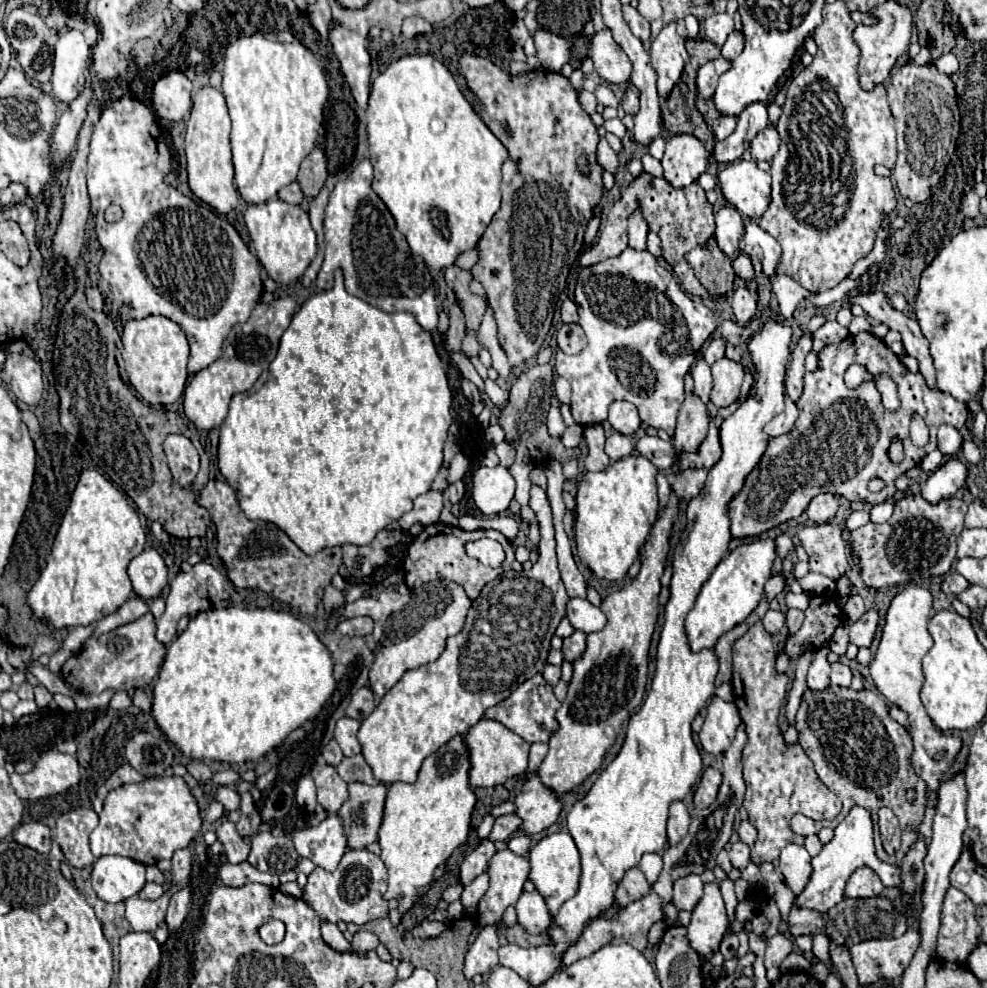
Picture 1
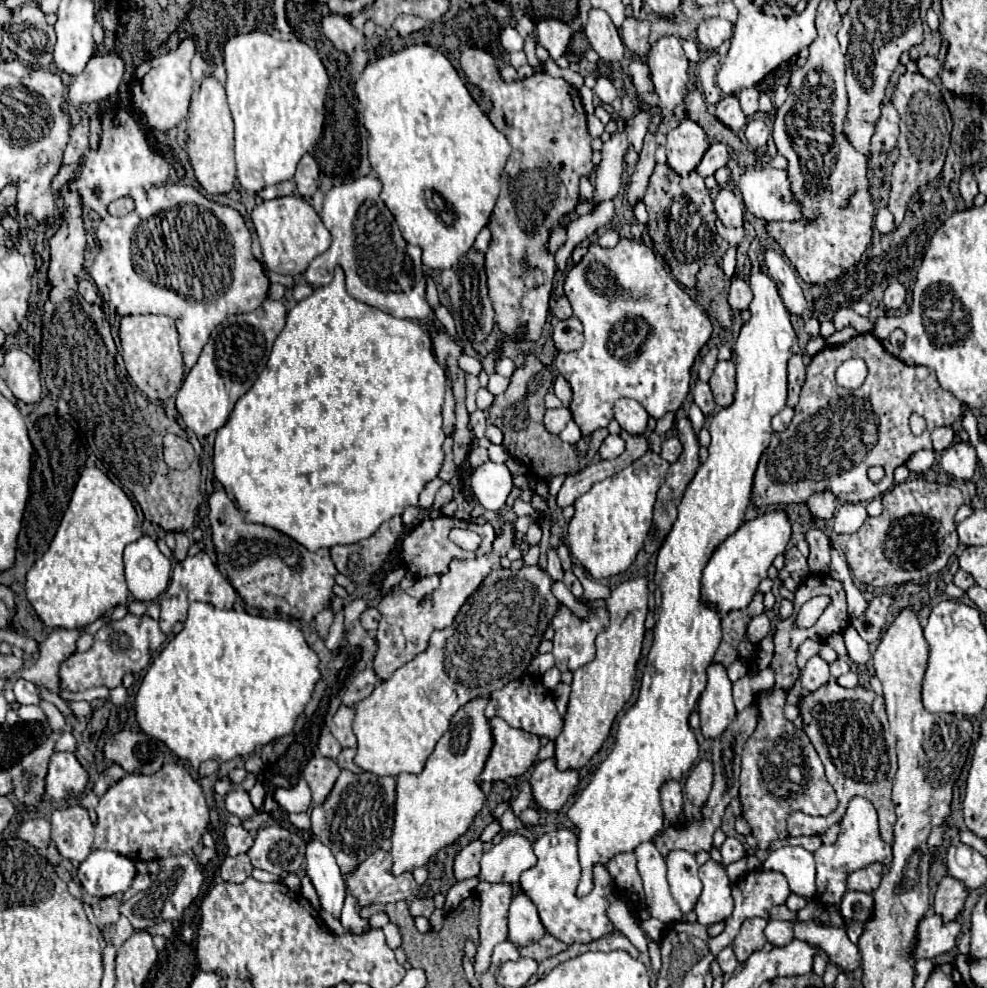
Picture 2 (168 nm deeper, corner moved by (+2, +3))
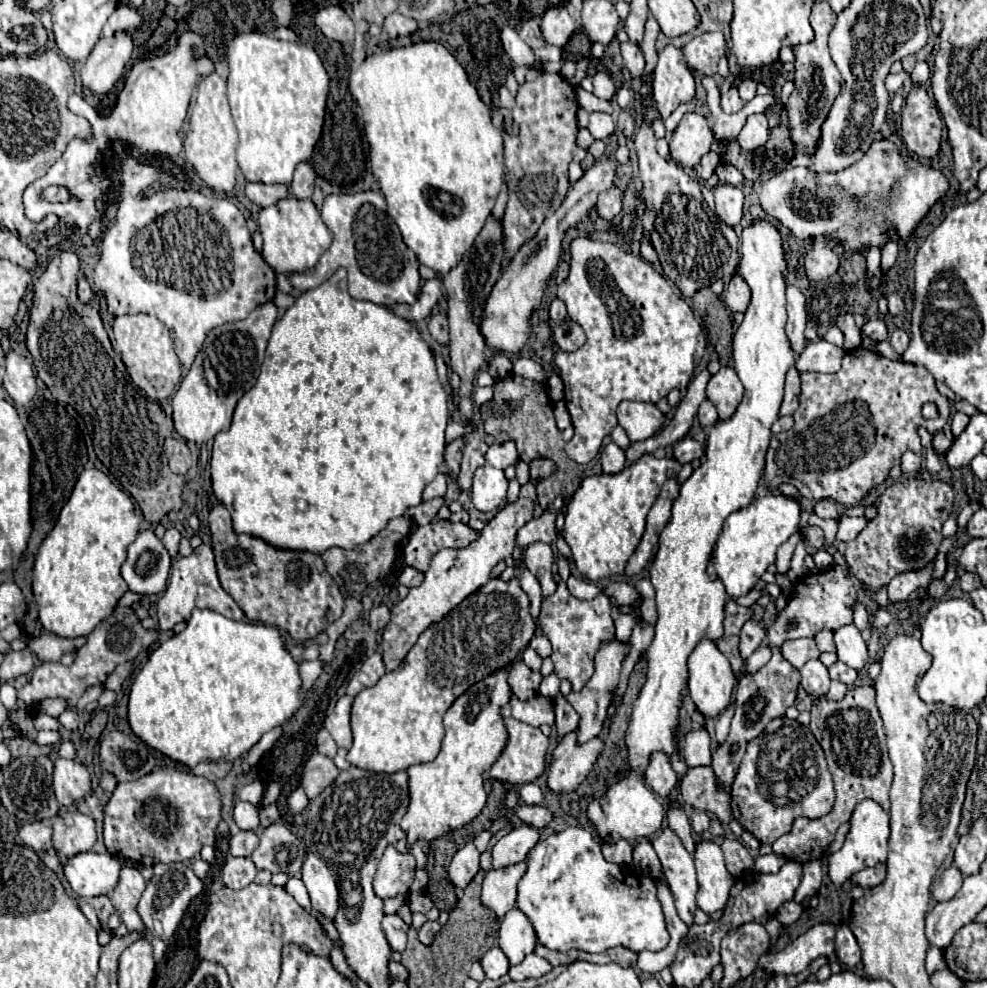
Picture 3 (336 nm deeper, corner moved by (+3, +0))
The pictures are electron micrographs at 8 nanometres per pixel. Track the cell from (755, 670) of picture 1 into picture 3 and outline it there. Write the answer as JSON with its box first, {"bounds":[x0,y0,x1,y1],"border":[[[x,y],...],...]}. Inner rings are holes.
{"bounds":[731,717,835,845],"border":[[[787,717],[773,719],[767,725],[767,729],[761,733],[761,737],[753,739],[747,745],[747,753],[731,785],[733,817],[741,823],[743,829],[753,833],[761,843],[769,843],[769,845],[779,837],[787,835],[797,817],[815,819],[815,817],[827,815],[833,807],[833,799],[835,799],[833,779],[831,779],[831,773],[827,771],[821,745],[817,743],[809,727],[803,727],[801,723],[791,721]],[[781,755],[789,759],[781,759]],[[757,765],[759,765],[759,771],[757,771]],[[771,767],[777,771],[787,771],[789,775],[787,781],[791,785],[787,785],[787,793],[775,793],[779,797],[773,797],[773,785],[767,781],[767,773],[771,771]]]}

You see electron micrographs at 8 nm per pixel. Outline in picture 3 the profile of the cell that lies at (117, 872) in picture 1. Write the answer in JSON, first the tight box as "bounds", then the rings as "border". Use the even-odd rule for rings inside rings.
{"bounds":[63,851,121,897],"border":[[[93,851],[77,853],[63,865],[65,879],[79,897],[111,893],[119,881],[119,869],[121,863],[113,855],[99,855]]]}

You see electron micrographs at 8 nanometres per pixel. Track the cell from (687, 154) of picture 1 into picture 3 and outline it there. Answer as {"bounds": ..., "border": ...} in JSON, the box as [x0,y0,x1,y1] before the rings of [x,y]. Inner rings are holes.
{"bounds":[669,113,715,167],"border":[[[685,113],[669,143],[671,157],[683,167],[695,167],[715,145],[713,131],[701,113]]]}

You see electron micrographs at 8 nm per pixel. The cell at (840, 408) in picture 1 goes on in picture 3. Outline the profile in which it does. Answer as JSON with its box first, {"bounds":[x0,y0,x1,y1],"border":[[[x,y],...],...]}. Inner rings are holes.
{"bounds":[765,347,951,507],"border":[[[857,347],[857,351],[845,353],[843,367],[835,375],[801,375],[799,409],[793,413],[795,425],[789,431],[771,437],[765,465],[765,483],[771,489],[777,489],[779,483],[787,483],[791,477],[795,477],[811,489],[811,499],[815,501],[831,497],[845,507],[859,505],[873,487],[885,483],[889,469],[893,465],[899,465],[899,459],[907,449],[913,453],[921,453],[917,427],[923,425],[925,429],[929,429],[929,433],[941,431],[949,419],[949,413],[951,407],[947,397],[937,391],[935,379],[925,367],[905,361],[889,361],[879,353]],[[927,401],[933,401],[939,407],[939,417],[933,421],[927,421],[921,415],[921,405]]]}

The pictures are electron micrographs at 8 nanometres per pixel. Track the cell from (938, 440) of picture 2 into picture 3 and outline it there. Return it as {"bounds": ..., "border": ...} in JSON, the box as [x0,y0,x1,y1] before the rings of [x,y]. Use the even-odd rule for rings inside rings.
{"bounds":[933,431,953,455],"border":[[[939,431],[939,433],[933,435],[933,449],[935,449],[937,455],[945,455],[945,453],[949,451],[951,443],[953,443],[953,441],[949,441],[949,439],[943,435],[943,431]]]}

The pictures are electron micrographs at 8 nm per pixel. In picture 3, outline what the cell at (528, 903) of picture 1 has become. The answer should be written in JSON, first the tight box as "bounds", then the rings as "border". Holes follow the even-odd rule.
{"bounds":[499,907,537,965],"border":[[[513,907],[505,917],[499,921],[499,947],[509,957],[511,965],[519,965],[525,955],[533,953],[537,937],[529,919]]]}

